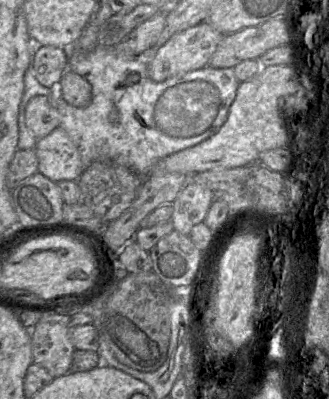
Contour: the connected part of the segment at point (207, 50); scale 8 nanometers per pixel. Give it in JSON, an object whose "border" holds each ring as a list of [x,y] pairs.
{"border":[[[207,21],[173,35],[162,46],[156,46],[148,58],[149,77],[155,82],[162,82],[173,76],[184,75],[189,71],[207,66],[222,37],[223,34]]]}

